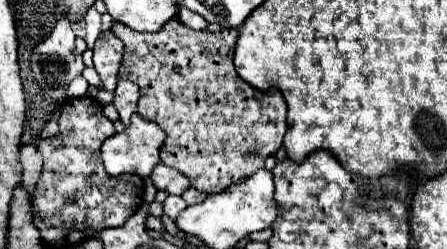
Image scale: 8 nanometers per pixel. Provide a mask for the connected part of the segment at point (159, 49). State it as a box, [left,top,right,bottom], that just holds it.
[112,18,286,194]

